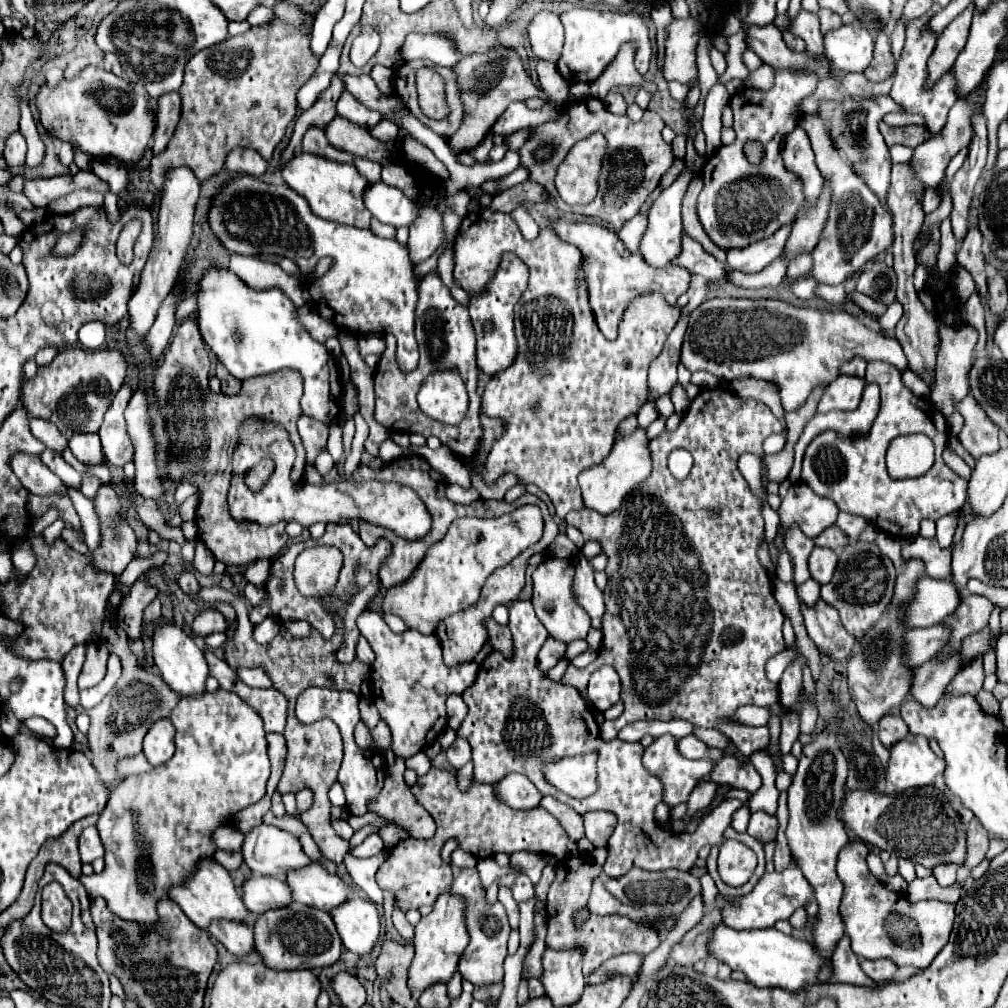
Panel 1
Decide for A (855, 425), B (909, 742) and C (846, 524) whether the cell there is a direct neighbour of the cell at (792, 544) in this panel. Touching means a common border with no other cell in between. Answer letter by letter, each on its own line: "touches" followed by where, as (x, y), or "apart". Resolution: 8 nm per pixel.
A: apart
B: apart
C: apart

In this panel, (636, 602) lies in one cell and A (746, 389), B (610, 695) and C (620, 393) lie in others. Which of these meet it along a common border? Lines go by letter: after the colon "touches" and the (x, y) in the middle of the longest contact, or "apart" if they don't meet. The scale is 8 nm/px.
A: touches (756, 400)
B: touches (615, 671)
C: touches (574, 510)

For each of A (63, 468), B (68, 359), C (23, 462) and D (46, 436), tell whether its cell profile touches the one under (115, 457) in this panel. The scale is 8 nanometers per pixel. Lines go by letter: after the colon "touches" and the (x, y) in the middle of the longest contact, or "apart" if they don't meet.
A: apart
B: touches (108, 407)
C: apart
D: apart

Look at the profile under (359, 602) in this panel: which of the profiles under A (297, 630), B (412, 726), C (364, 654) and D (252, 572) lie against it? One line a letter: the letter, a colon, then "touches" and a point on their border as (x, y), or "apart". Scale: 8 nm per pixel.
A: touches (298, 620)
B: touches (357, 618)
C: touches (355, 646)
D: touches (269, 573)

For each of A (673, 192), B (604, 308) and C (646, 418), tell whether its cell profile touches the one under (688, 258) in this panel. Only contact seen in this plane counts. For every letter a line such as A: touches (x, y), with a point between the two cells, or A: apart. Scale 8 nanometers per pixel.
A: touches (681, 249)
B: touches (686, 270)
C: apart

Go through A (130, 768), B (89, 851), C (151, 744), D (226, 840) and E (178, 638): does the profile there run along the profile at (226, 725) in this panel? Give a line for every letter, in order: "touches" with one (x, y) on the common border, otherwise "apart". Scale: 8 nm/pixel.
A: touches (139, 774)
B: touches (100, 840)
C: touches (174, 744)
D: touches (212, 834)
E: touches (192, 695)

